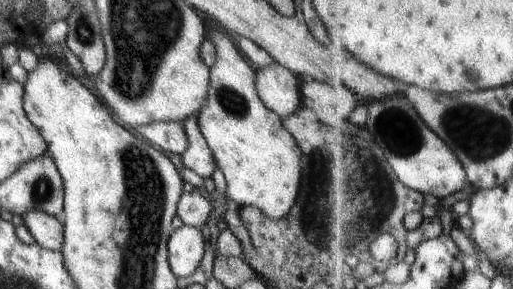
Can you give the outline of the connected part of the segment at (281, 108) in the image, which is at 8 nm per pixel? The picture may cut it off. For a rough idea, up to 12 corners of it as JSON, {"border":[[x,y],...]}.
{"border":[[278,62],[258,68],[260,100],[281,118],[304,112],[298,77]]}

